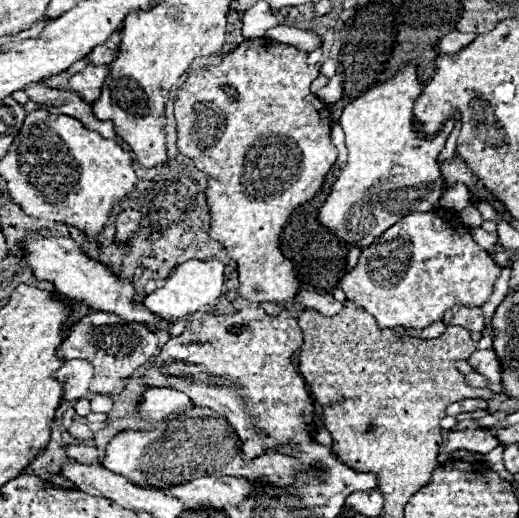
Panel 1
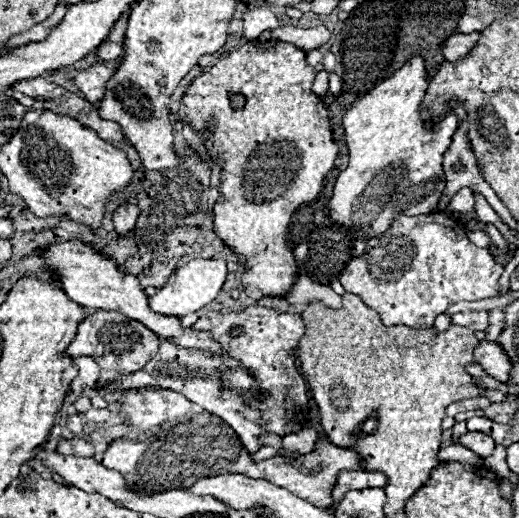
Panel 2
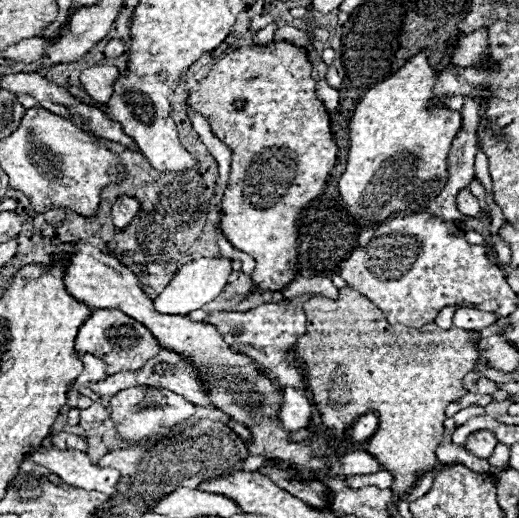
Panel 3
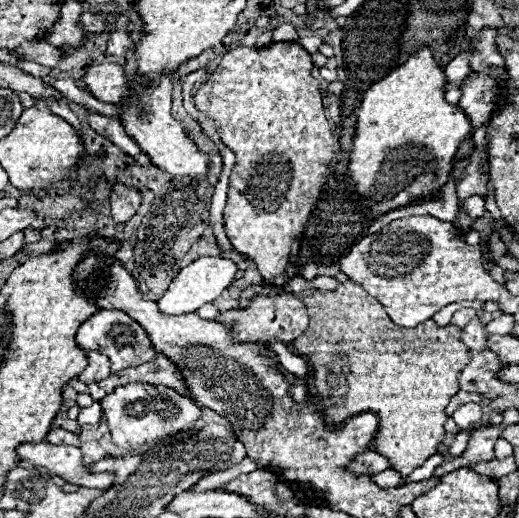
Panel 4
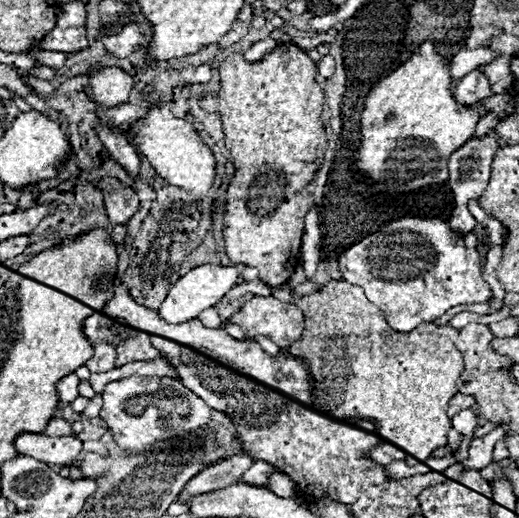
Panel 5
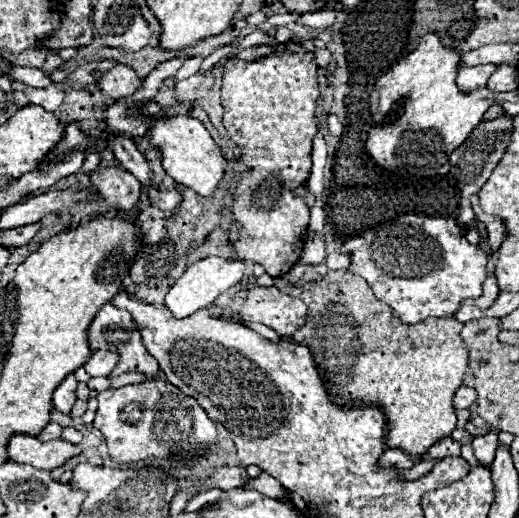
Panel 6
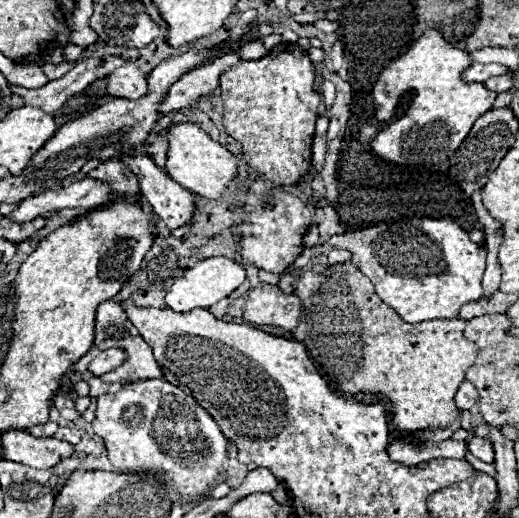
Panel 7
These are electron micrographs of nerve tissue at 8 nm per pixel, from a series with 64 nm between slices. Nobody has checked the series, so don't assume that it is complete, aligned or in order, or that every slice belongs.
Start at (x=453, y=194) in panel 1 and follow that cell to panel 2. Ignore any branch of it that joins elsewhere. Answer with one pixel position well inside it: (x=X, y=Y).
(x=464, y=202)

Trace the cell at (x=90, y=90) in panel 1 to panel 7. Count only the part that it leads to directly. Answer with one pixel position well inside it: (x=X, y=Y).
(x=128, y=82)

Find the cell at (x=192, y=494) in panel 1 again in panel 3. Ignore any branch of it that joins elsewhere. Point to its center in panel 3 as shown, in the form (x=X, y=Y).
(x=257, y=494)

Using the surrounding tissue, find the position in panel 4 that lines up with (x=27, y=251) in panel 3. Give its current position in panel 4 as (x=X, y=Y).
(x=27, y=251)

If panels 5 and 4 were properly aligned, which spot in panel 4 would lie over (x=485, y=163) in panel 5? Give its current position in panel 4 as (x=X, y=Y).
(x=487, y=160)

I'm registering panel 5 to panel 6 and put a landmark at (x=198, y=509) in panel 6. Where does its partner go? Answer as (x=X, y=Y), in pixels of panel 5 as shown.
(x=200, y=505)

